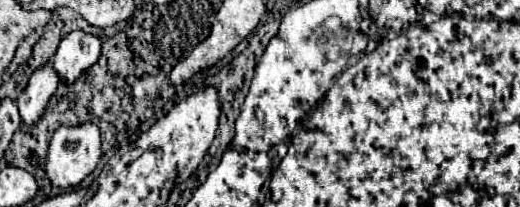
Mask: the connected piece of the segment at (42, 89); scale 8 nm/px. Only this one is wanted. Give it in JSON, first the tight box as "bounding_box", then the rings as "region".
{"bounding_box":[16,63,60,125],"region":[[[50,63],[38,67],[32,73],[26,89],[16,99],[20,117],[26,125],[34,125],[40,119],[48,99],[56,93],[58,85],[60,85],[60,75],[56,73],[56,69],[52,69]]]}

